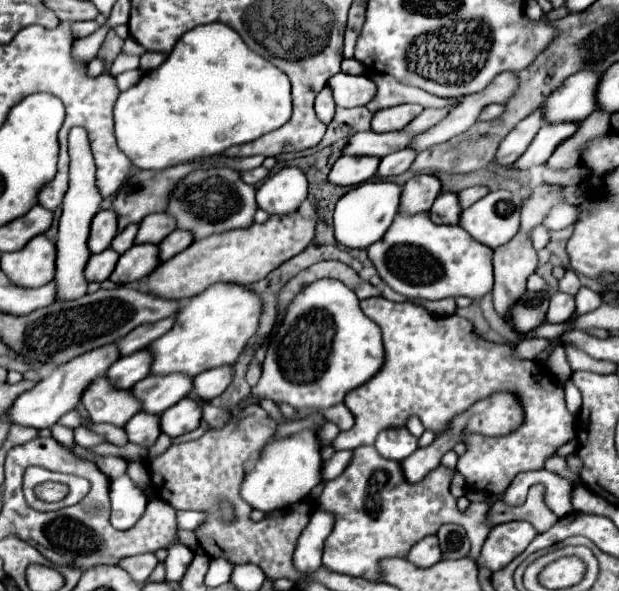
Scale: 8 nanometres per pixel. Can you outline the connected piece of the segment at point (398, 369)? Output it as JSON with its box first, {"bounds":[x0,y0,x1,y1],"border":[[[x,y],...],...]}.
{"bounds":[333,298,575,496],"border":[[[367,298],[361,300],[361,310],[367,318],[371,318],[379,328],[383,330],[383,344],[385,344],[385,364],[379,370],[379,376],[363,384],[361,388],[349,392],[345,396],[345,406],[355,416],[355,426],[347,432],[339,432],[339,436],[333,442],[335,450],[351,450],[363,444],[373,444],[377,434],[387,428],[403,428],[411,416],[417,416],[423,426],[435,434],[443,434],[449,430],[451,420],[465,412],[469,406],[473,406],[477,400],[483,400],[485,396],[491,396],[495,392],[509,392],[521,400],[523,406],[523,424],[507,434],[507,436],[483,436],[483,434],[467,434],[463,438],[463,444],[467,446],[465,454],[459,456],[457,470],[463,474],[465,484],[469,490],[493,490],[489,494],[503,496],[515,474],[523,470],[543,470],[545,460],[557,450],[567,444],[571,438],[575,438],[575,416],[567,410],[563,388],[555,384],[553,376],[545,368],[545,364],[535,360],[523,360],[517,358],[515,346],[505,342],[489,342],[481,338],[473,324],[457,314],[451,316],[431,316],[425,308],[415,306],[411,302],[397,304],[385,298]]]}

